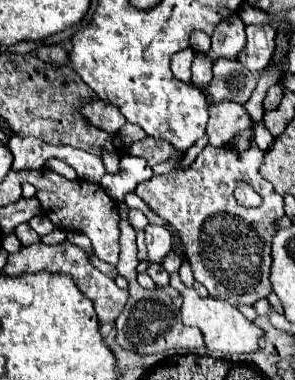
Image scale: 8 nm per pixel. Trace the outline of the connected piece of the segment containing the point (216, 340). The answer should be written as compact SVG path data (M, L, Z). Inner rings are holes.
M186 286L180 288L180 294L184 298L184 304L180 308L182 322L186 326L196 326L202 336L204 344L210 352L222 352L222 354L236 354L236 352L256 352L258 350L258 338L262 336L262 330L254 326L254 322L246 320L232 304L216 300L216 298L198 298L198 294Z

